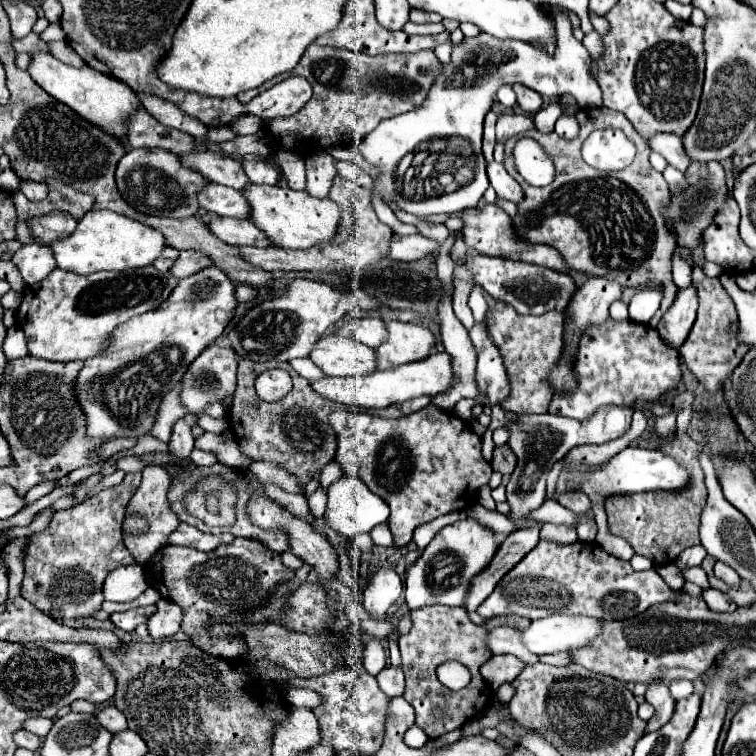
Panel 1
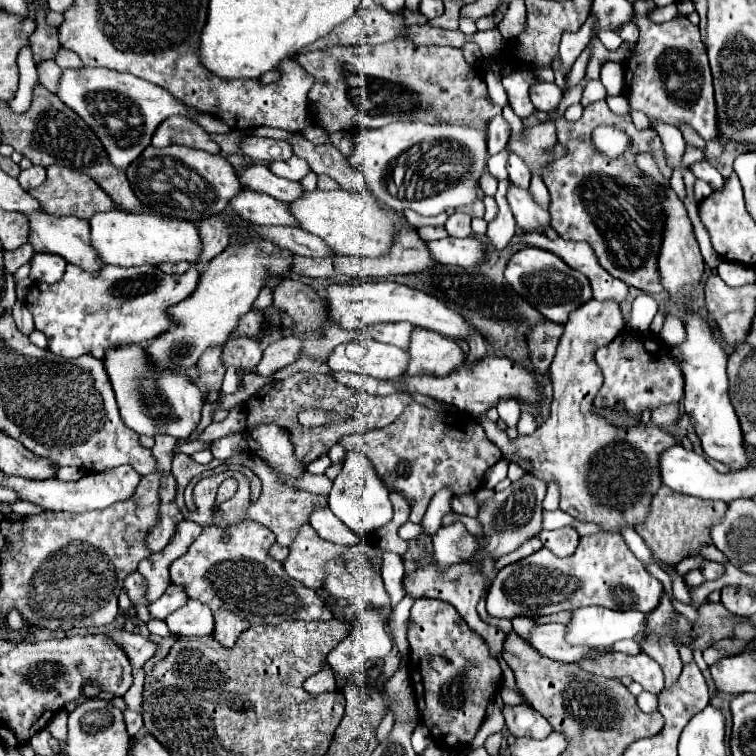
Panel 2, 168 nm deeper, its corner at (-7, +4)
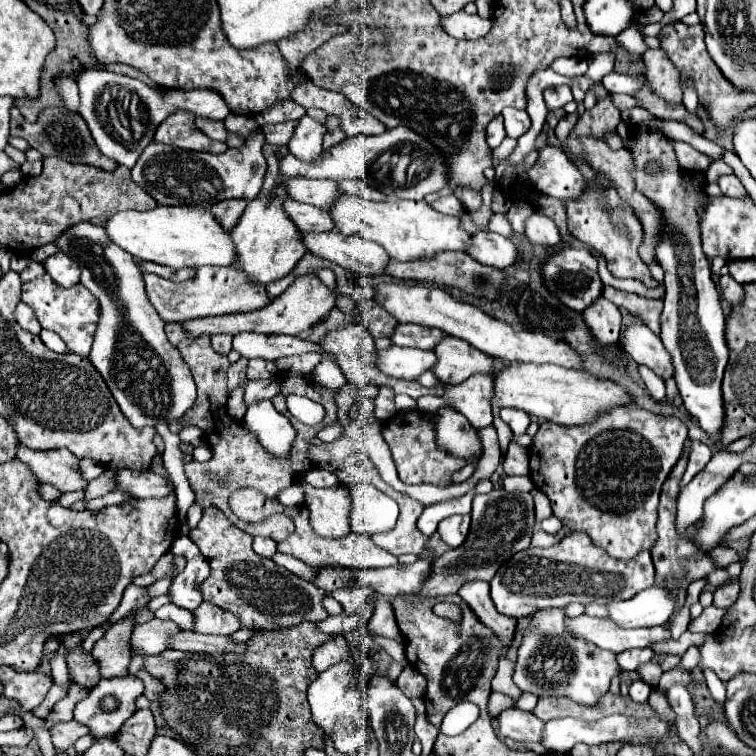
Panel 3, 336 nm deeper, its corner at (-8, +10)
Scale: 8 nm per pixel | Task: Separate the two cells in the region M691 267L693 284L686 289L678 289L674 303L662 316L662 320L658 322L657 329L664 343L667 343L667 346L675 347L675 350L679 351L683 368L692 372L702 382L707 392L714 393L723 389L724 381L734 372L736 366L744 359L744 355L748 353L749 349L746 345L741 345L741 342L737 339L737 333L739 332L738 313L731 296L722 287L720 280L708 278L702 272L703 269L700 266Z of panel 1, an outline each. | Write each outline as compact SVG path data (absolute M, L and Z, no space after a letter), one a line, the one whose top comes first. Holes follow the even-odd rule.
M700 266L692 267L693 287L697 291L699 308L697 318L686 342L679 348L684 369L688 369L702 382L709 393L723 389L724 381L734 372L749 349L737 339L739 319L734 302L717 278L708 278Z
M693 285L678 289L674 303L657 324L660 338L663 338L667 346L675 347L679 351L684 345L697 318L698 308L697 291Z

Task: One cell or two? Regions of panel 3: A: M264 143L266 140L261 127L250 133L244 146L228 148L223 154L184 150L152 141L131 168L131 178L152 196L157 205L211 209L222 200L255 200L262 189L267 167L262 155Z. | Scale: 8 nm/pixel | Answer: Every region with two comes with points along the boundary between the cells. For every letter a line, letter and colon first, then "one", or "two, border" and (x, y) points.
A: one

